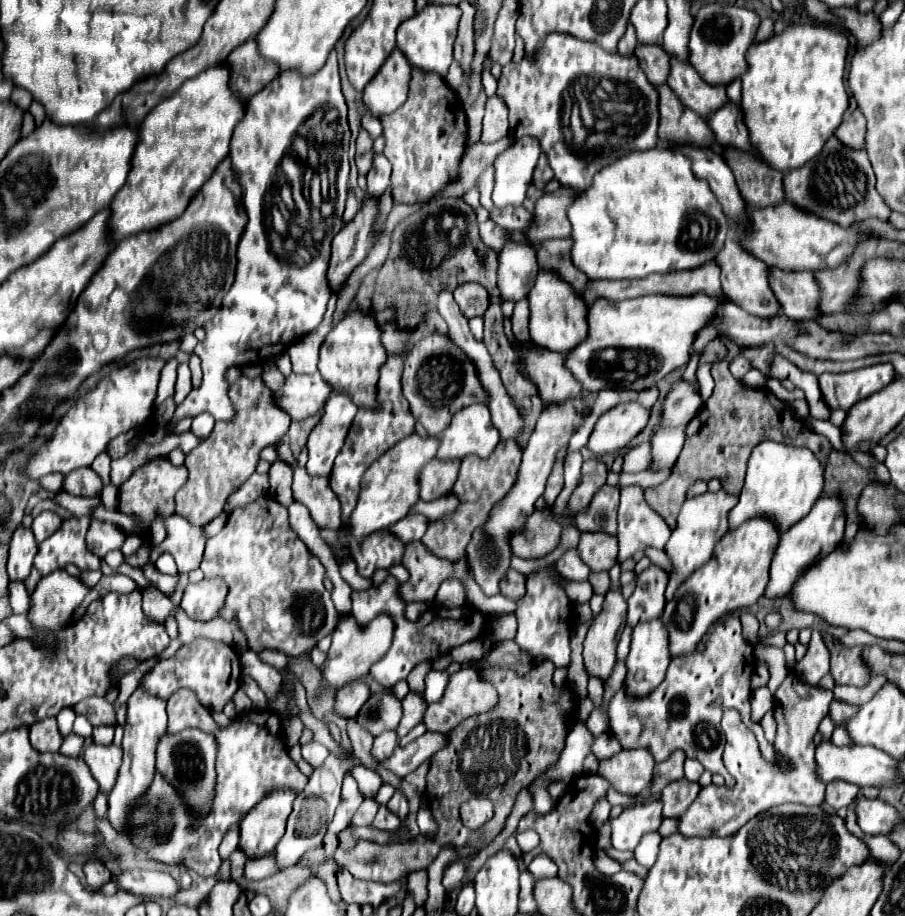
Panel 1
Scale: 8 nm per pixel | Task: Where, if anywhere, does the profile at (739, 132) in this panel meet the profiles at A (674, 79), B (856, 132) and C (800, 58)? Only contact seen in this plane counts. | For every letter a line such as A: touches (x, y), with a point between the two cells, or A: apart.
A: touches (716, 109)
B: apart
C: touches (745, 128)

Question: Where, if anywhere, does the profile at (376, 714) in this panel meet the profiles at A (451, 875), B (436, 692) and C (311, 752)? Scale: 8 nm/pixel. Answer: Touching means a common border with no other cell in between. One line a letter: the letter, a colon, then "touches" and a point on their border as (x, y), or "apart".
A: apart
B: apart
C: apart

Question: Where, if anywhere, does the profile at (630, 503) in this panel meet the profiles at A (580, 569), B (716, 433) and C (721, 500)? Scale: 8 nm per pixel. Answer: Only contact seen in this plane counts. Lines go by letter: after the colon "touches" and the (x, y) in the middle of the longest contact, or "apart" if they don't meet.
A: apart
B: touches (656, 512)
C: touches (668, 540)

